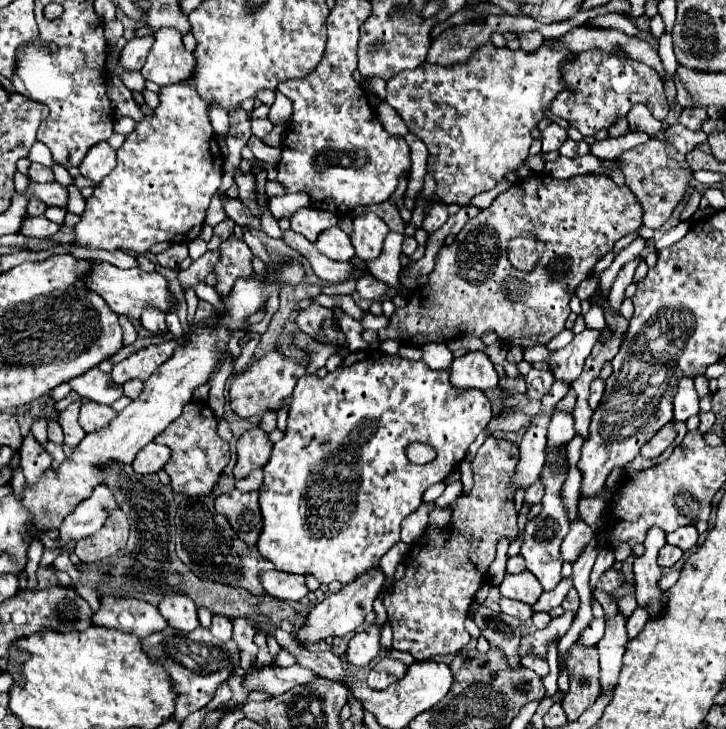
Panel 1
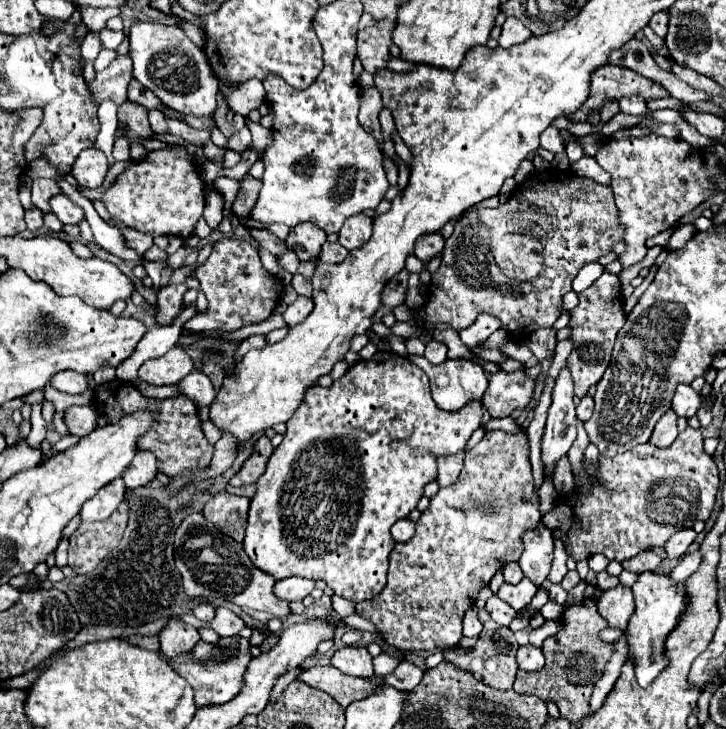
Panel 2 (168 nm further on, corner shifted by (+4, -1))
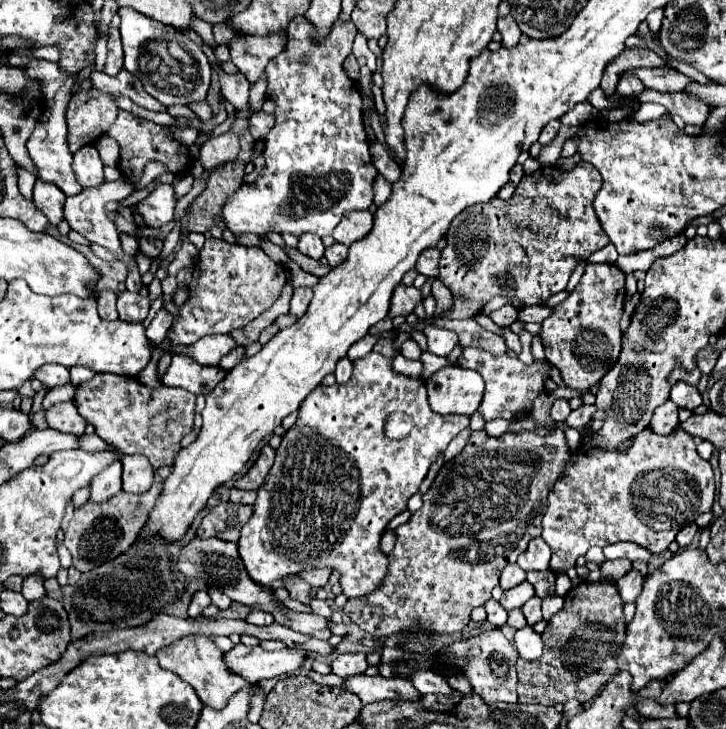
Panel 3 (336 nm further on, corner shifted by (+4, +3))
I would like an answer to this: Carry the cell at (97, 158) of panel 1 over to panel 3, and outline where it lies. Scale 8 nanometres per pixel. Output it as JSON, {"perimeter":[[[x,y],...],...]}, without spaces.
{"perimeter":[[[87,144],[79,148],[73,156],[73,172],[77,176],[77,182],[83,188],[91,188],[105,182],[103,176],[103,162],[99,158],[99,152],[93,144]]]}

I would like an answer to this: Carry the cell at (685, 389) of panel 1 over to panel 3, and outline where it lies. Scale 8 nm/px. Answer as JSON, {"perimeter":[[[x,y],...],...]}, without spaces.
{"perimeter":[[[679,380],[673,388],[671,388],[671,400],[679,406],[679,408],[687,408],[687,410],[695,410],[703,400],[701,394],[695,386],[689,386],[687,382]]]}

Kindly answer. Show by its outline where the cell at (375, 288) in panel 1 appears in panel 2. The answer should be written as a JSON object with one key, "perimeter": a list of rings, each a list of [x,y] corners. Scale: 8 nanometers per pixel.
{"perimeter":[[[403,270],[401,274],[397,274],[393,280],[389,280],[383,288],[383,304],[389,308],[397,308],[401,304],[405,304],[405,292],[407,292],[407,278],[409,272]]]}

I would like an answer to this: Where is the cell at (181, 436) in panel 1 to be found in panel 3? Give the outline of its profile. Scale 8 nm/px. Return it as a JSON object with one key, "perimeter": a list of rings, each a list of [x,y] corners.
{"perimeter":[[[105,372],[105,374],[95,374],[89,382],[83,382],[77,386],[75,404],[77,404],[79,414],[95,426],[95,434],[101,436],[109,446],[119,448],[123,454],[147,456],[155,470],[161,466],[173,466],[175,456],[181,450],[181,438],[193,432],[195,396],[185,388],[169,388],[169,386],[149,388],[131,376]]]}

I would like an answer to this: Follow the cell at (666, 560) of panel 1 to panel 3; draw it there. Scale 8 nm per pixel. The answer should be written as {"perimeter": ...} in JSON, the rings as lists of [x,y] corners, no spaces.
{"perimeter":[[[617,542],[617,544],[611,544],[607,548],[603,548],[605,552],[605,558],[607,560],[615,560],[615,558],[627,558],[631,562],[635,560],[641,560],[641,562],[649,562],[653,558],[653,554],[633,542]]]}

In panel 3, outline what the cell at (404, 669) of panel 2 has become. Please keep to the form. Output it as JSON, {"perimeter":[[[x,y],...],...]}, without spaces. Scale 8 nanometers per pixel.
{"perimeter":[[[417,670],[411,672],[407,678],[421,694],[447,694],[451,692],[449,684],[445,682],[443,676],[435,674],[435,672],[425,672],[425,670]]]}

